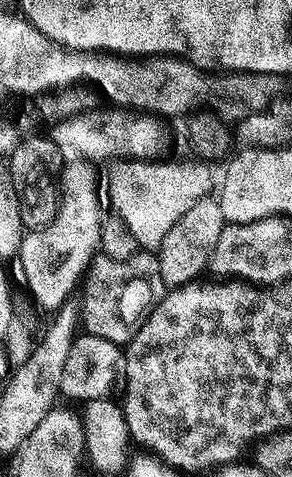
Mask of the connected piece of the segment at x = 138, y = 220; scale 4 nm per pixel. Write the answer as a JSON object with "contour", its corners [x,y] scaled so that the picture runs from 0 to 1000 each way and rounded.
{"contour":[[[644,329],[616,342],[558,342],[562,338],[493,338],[486,333],[414,333],[377,344],[380,361],[366,367],[366,409],[380,415],[377,440],[404,451],[408,461],[455,488],[476,507],[479,520],[538,522],[551,505],[565,505],[565,488],[620,463],[620,455],[688,413],[726,407],[726,352],[692,338]]]}

